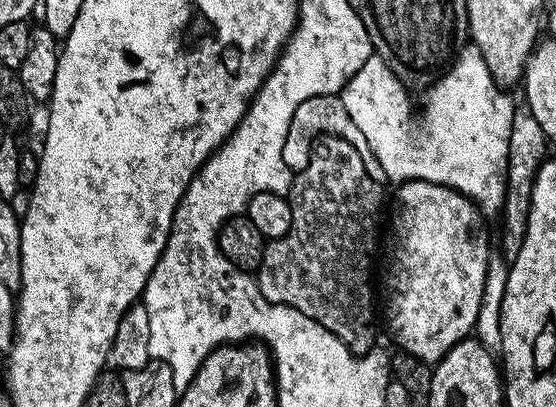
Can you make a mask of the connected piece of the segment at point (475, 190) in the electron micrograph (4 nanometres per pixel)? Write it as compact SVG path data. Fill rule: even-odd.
M467 45L462 48L456 54L453 62L446 68L445 74L442 74L430 88L425 107L423 109L423 117L420 119L419 124L414 125L411 117L411 103L407 97L409 94L408 88L402 83L397 75L395 75L389 69L389 65L385 65L385 61L382 57L376 54L372 54L369 57L369 61L365 61L365 65L361 65L361 69L357 69L357 73L347 83L347 86L343 88L341 92L341 98L343 100L343 111L346 118L359 128L365 141L369 145L373 154L381 163L383 174L389 180L392 179L392 184L398 185L405 183L409 179L425 179L427 181L433 181L434 183L440 183L446 187L453 188L454 191L461 192L462 195L466 195L472 203L476 204L484 214L489 213L498 214L503 208L503 198L507 194L507 158L509 157L509 139L511 133L511 125L513 123L513 117L515 116L517 107L516 104L511 104L511 99L506 90L500 88L496 83L495 78L489 73L489 65L485 65L485 57L481 57L481 53L474 45Z

